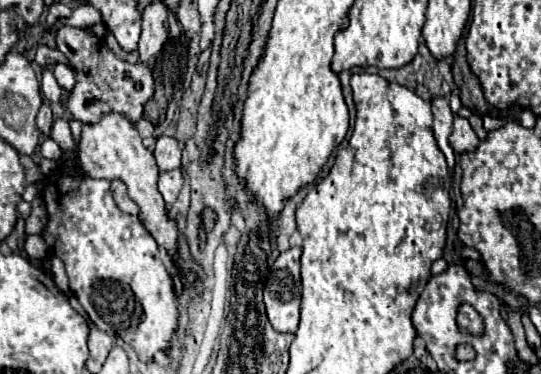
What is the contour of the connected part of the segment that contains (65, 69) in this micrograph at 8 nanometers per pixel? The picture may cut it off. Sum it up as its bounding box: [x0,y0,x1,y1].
[53,64,75,92]

